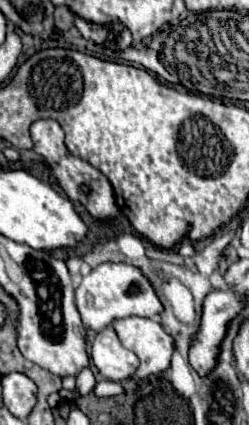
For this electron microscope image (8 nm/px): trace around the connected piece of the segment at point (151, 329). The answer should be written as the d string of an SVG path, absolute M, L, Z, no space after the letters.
M123 317L121 321L113 321L111 327L121 345L131 349L141 361L135 377L159 375L169 367L173 339L161 323L145 317Z

